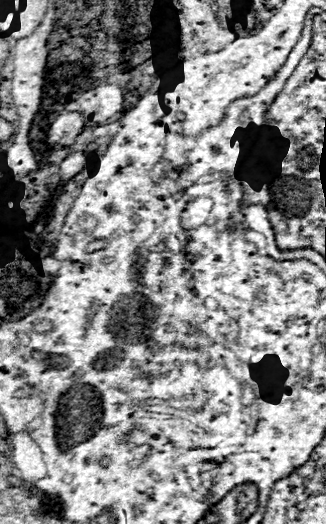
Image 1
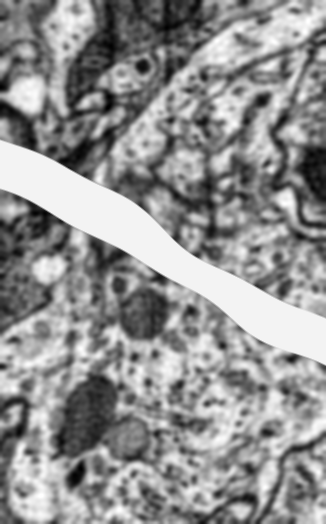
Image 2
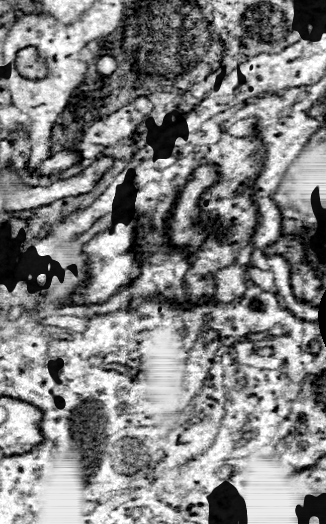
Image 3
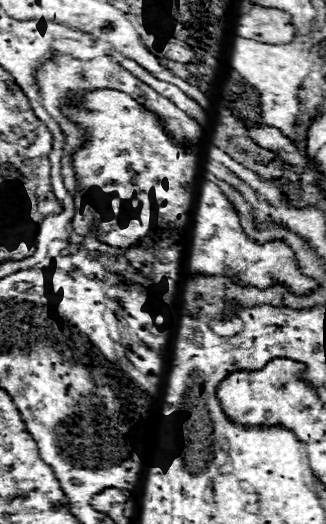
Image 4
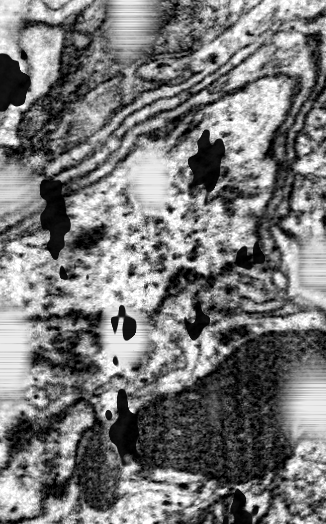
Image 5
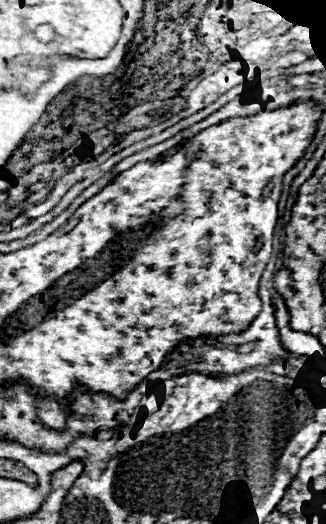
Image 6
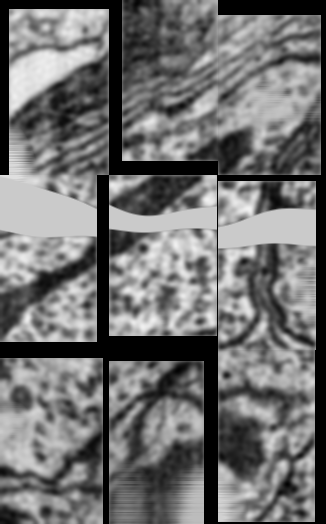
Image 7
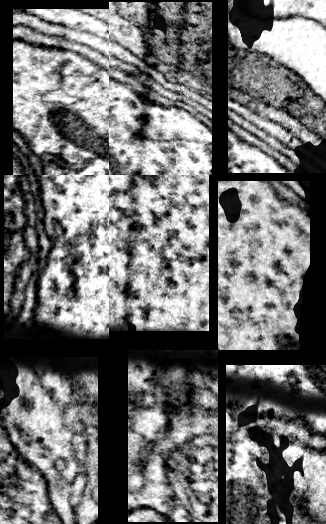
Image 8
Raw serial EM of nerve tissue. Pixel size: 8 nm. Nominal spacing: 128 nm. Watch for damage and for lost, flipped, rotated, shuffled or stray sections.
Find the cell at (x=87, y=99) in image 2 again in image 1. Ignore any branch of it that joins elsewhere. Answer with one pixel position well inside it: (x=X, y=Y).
(x=67, y=127)

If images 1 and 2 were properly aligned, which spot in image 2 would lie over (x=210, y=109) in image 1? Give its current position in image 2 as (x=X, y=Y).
(x=249, y=78)

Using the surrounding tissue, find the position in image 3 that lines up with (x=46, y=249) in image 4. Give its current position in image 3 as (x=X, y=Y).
(x=283, y=307)

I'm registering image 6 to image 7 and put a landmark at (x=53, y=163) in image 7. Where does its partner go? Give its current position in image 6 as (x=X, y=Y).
(x=51, y=194)

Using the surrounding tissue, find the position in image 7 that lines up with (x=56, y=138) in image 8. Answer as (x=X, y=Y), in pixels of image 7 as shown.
(x=263, y=145)

